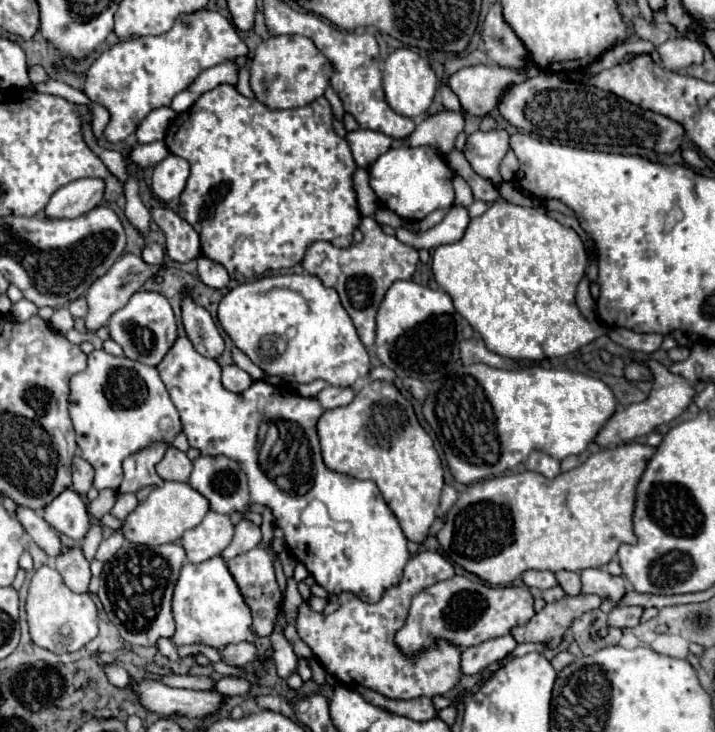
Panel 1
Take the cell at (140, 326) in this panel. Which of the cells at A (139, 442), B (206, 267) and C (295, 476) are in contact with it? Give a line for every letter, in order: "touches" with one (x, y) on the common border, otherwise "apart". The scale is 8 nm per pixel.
A: touches (138, 361)
B: apart
C: touches (167, 351)

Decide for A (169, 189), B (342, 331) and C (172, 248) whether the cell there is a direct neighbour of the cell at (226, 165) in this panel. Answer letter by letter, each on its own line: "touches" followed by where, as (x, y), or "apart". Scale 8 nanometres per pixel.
A: touches (189, 171)
B: touches (252, 278)
C: touches (193, 229)

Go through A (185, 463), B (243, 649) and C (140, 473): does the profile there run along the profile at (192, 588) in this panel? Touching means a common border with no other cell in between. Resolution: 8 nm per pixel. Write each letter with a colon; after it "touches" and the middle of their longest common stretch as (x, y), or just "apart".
A: apart
B: touches (236, 643)
C: apart

